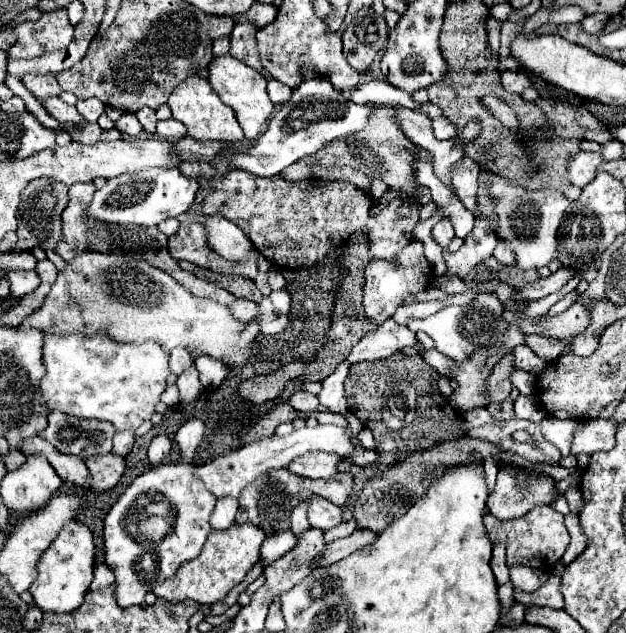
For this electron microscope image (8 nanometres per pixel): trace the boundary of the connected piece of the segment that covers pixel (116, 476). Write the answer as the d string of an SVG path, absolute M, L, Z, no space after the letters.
M113 453L101 455L101 457L87 457L85 463L91 475L89 487L95 491L113 489L125 471L125 461Z

